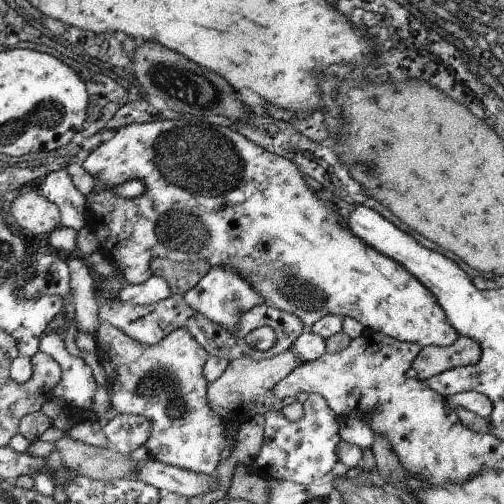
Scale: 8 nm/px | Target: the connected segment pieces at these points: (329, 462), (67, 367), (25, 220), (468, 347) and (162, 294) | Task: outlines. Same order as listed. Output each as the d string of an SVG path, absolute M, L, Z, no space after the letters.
M307 394L303 404L303 418L299 422L287 422L281 412L265 414L263 444L251 468L263 480L287 480L297 484L311 484L329 478L329 472L337 458L339 436L339 416L331 410L327 400L321 394Z
M57 332L43 336L39 340L39 352L51 356L61 366L61 380L51 398L63 400L63 414L77 418L79 410L89 410L97 384L89 366L65 350L63 334Z
M37 188L23 194L13 194L9 196L9 202L9 212L21 230L27 230L31 234L47 234L55 232L55 228L61 228L63 224L61 210L57 210L59 206L41 196Z
M459 336L451 346L425 346L419 350L411 368L417 372L417 380L425 382L431 376L437 376L451 368L473 366L479 360L479 346L471 338Z
M149 276L143 284L123 284L117 292L117 300L119 302L131 302L135 306L147 306L147 304L155 304L159 300L165 300L167 296L171 296L171 290L165 282L165 278L161 276Z

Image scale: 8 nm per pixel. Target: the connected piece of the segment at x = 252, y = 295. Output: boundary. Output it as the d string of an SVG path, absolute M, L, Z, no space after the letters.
M211 268L211 270L207 272L207 276L205 276L193 290L189 290L189 292L185 294L185 302L187 302L193 310L197 310L197 312L201 312L203 316L207 316L209 320L213 320L213 322L221 324L223 328L227 328L229 332L235 332L235 330L237 330L237 326L239 326L239 316L241 316L243 312L251 310L253 306L263 304L261 296L259 296L241 276L237 276L237 272L225 270L225 268Z

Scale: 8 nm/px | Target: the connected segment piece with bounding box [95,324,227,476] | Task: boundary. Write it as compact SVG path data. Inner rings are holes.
M99 324L95 332L97 342L97 356L103 364L105 374L111 374L111 408L115 408L119 414L133 414L133 416L145 416L151 422L151 436L143 444L143 450L149 458L155 462L175 466L181 470L191 470L195 474L215 474L219 466L219 452L227 446L225 440L225 422L219 414L209 410L207 406L207 378L203 376L203 366L209 358L205 348L189 334L187 328L177 328L169 336L161 338L159 344L147 346L131 340L121 332L119 328L111 324Z

